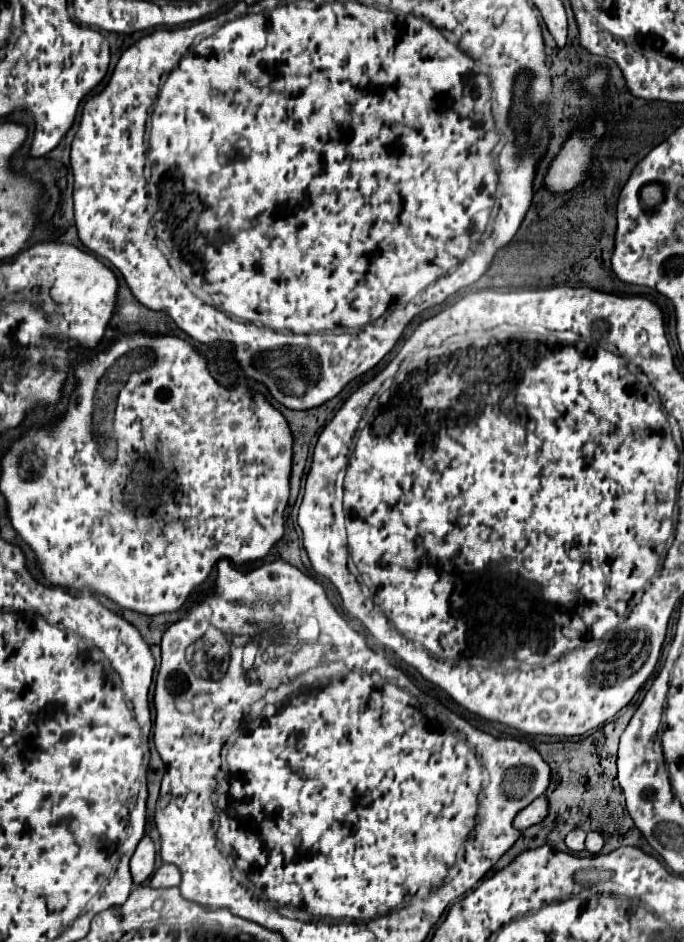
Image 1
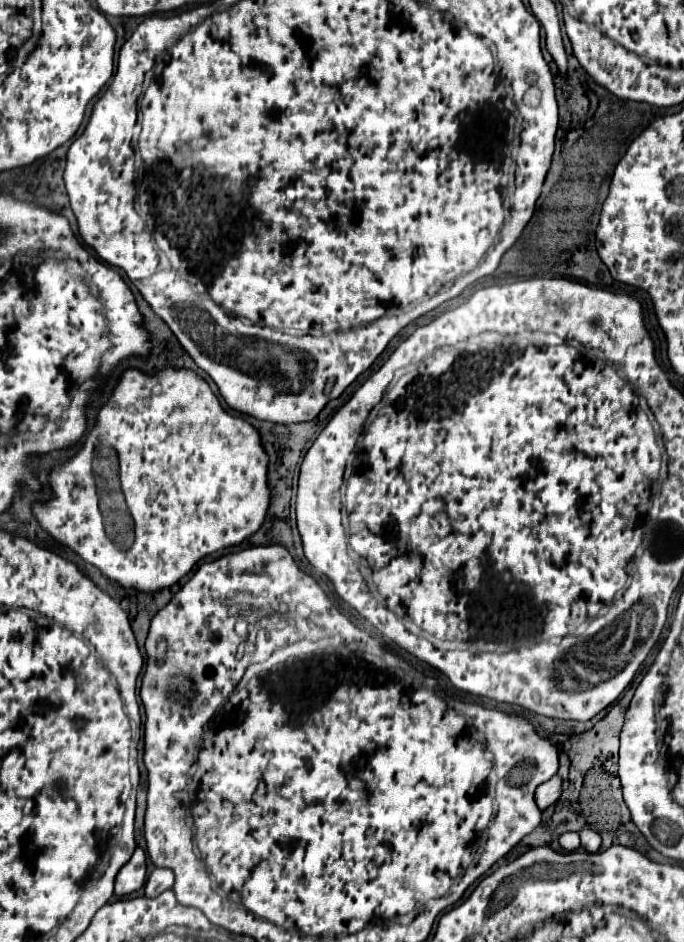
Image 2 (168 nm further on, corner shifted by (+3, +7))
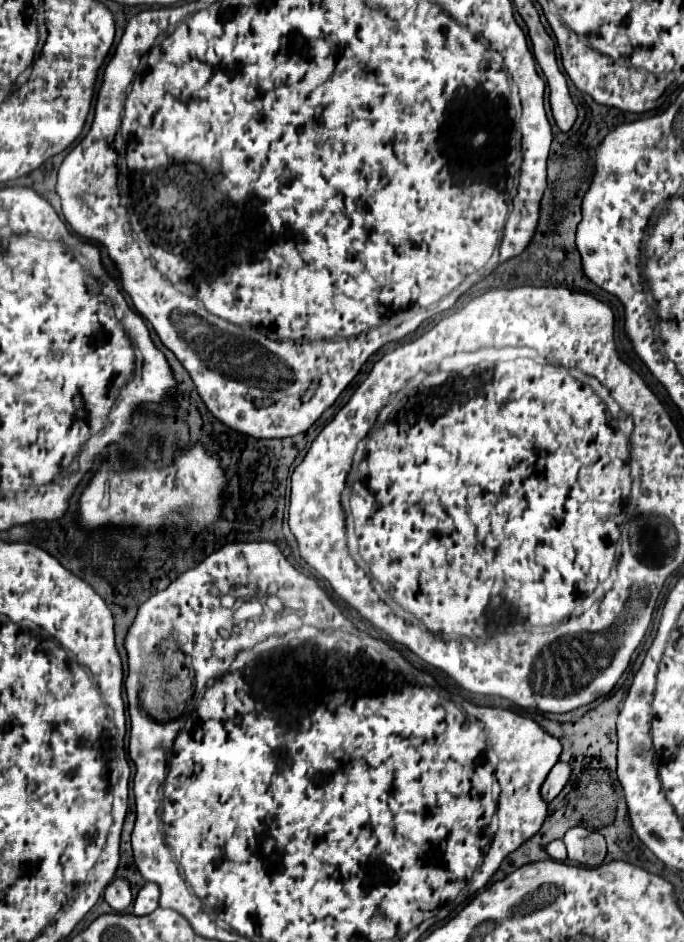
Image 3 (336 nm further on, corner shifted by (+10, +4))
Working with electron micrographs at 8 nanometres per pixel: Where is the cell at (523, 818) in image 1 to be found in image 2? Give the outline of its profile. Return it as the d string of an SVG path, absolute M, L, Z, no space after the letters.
M556 775L552 777L552 781L546 781L536 789L536 803L540 809L546 809L552 803L556 803L560 795L562 795L562 777Z

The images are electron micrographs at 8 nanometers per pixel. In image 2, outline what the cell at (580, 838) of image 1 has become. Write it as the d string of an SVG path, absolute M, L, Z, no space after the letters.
M564 833L564 835L560 835L560 847L566 849L566 851L578 851L580 849L578 833Z

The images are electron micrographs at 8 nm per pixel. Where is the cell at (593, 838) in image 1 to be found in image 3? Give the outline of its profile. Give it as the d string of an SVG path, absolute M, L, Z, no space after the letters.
M571 828L563 838L569 860L583 866L599 866L605 860L605 838L599 832L587 828Z

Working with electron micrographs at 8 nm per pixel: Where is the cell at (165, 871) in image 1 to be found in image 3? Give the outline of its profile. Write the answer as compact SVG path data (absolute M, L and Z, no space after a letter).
M147 882L147 884L139 890L139 894L137 894L137 898L135 898L133 914L137 914L137 916L151 914L151 912L159 906L159 896L161 896L159 886L153 884L153 882Z

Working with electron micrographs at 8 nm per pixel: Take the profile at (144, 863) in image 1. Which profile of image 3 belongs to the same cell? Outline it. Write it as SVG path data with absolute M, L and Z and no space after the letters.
M115 878L107 888L105 888L105 902L115 910L115 912L125 912L131 906L133 894L131 894L131 884L125 878Z

